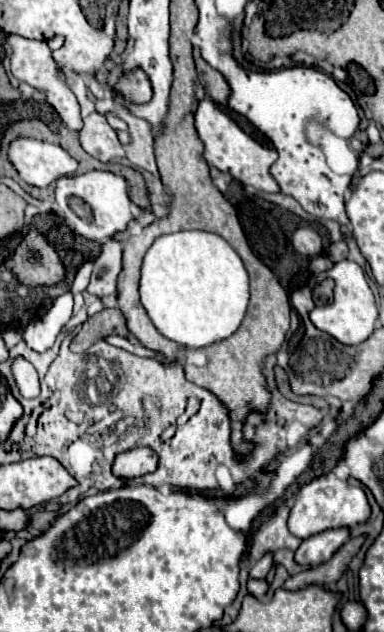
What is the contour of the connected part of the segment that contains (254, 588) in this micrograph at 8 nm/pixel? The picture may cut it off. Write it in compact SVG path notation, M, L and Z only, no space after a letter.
M249 579L247 581L247 591L249 591L249 595L253 595L253 597L257 597L257 599L261 599L265 593L267 593L267 583L265 583L265 579Z

